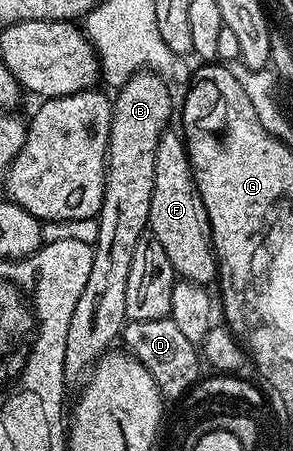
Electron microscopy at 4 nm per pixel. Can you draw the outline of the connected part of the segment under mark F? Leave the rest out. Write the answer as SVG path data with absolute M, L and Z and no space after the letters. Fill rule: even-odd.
M172 132L162 134L160 136L160 142L157 144L156 163L154 165L154 175L156 179L153 182L152 204L149 207L147 225L149 227L150 237L161 240L161 248L165 248L165 256L169 256L169 264L173 264L176 275L184 282L195 282L198 286L207 286L208 284L214 283L217 278L217 259L215 257L215 248L211 244L211 226L207 222L207 209L203 206L199 189L195 183L195 177L191 171L191 158L187 155L187 143L178 133L175 134L172 134Z

